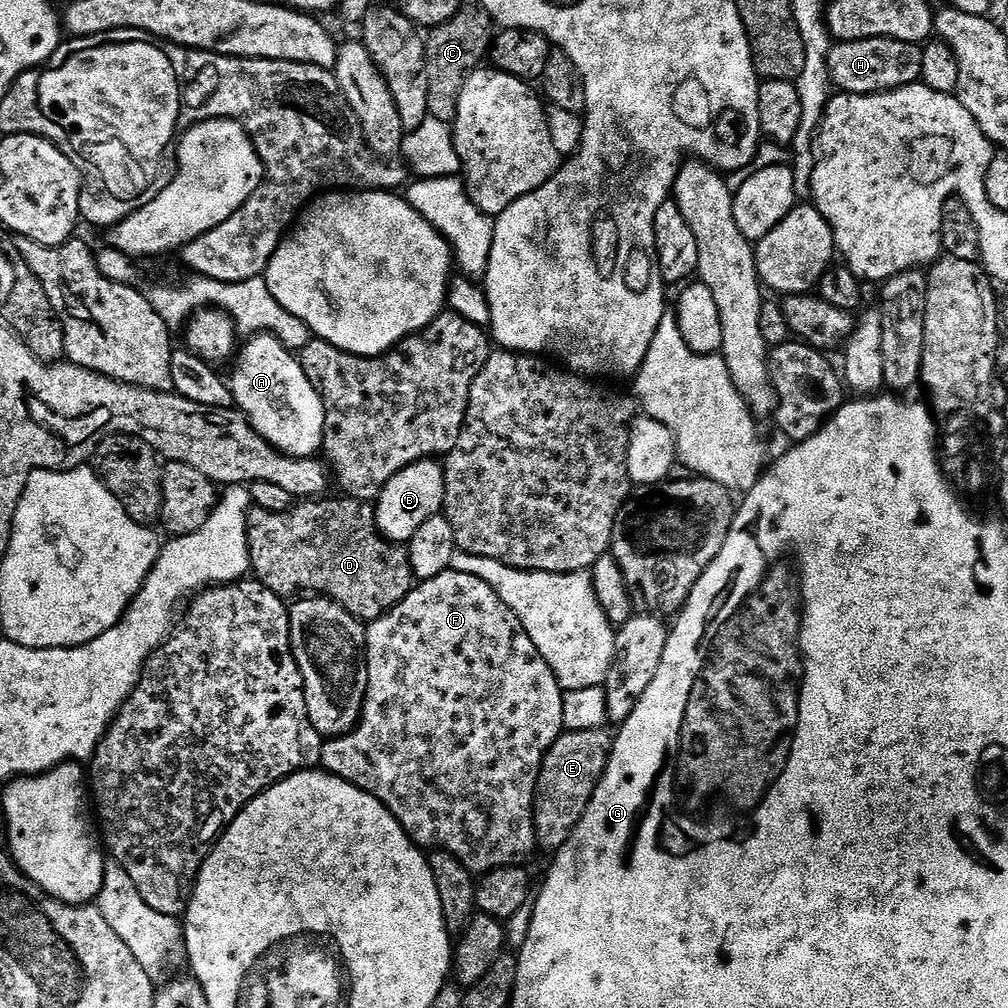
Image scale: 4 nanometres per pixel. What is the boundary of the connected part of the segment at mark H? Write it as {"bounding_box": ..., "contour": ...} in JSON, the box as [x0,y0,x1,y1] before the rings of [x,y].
{"bounding_box":[828,38,924,96],"contour":[[[862,38],[861,40],[841,40],[833,43],[832,49],[828,51],[828,69],[832,83],[841,93],[849,96],[872,96],[875,92],[893,92],[896,88],[905,88],[908,84],[915,84],[922,77],[922,54],[924,53],[923,47],[919,44],[911,44],[910,42],[902,42],[894,38]]]}

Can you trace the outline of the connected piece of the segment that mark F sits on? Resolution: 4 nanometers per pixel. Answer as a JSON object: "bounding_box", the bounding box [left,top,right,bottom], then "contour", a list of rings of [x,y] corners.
{"bounding_box":[319,570,565,874],"contour":[[[449,570],[449,571],[446,571],[446,572],[443,572],[443,573],[442,573],[442,574],[438,574],[438,575],[437,575],[437,576],[435,576],[435,577],[434,577],[434,578],[430,578],[430,579],[429,579],[429,580],[426,580],[426,581],[423,581],[423,582],[420,582],[420,583],[417,583],[417,584],[416,584],[416,585],[415,585],[415,587],[413,587],[413,589],[412,589],[412,592],[411,592],[411,593],[410,593],[410,595],[408,595],[408,596],[407,596],[407,597],[406,597],[406,598],[405,598],[405,600],[403,600],[403,601],[402,601],[402,603],[401,603],[401,604],[399,604],[399,605],[398,605],[398,606],[394,606],[394,607],[393,607],[393,608],[392,608],[392,609],[391,609],[391,610],[390,610],[390,611],[388,611],[388,612],[387,612],[387,614],[386,614],[386,615],[384,615],[384,616],[379,616],[379,617],[378,617],[378,619],[376,619],[376,620],[373,620],[373,621],[371,621],[371,623],[369,623],[369,624],[368,624],[368,625],[367,625],[367,628],[366,628],[366,663],[367,663],[367,666],[368,666],[368,689],[367,689],[367,690],[366,690],[366,698],[365,698],[365,699],[364,699],[364,709],[363,709],[363,710],[362,710],[362,714],[361,714],[361,715],[360,715],[360,723],[359,723],[359,724],[357,724],[357,726],[356,726],[356,729],[354,729],[354,730],[353,730],[353,731],[352,731],[352,732],[348,732],[348,733],[347,733],[347,734],[346,734],[346,735],[344,735],[344,736],[337,736],[337,737],[335,737],[335,738],[332,738],[332,739],[329,739],[329,740],[328,740],[328,741],[327,741],[327,743],[325,743],[325,745],[324,745],[324,748],[323,748],[323,750],[321,750],[321,751],[320,751],[320,763],[319,763],[319,767],[320,767],[320,768],[321,768],[321,769],[323,769],[323,771],[326,771],[326,772],[329,772],[329,774],[330,774],[330,775],[332,775],[332,776],[337,776],[337,777],[338,777],[338,778],[342,778],[342,779],[343,779],[343,780],[348,780],[348,781],[350,781],[350,783],[351,783],[351,784],[353,784],[353,785],[354,785],[354,786],[358,786],[358,787],[359,787],[359,788],[361,788],[361,789],[362,789],[362,791],[363,791],[363,792],[368,792],[368,793],[370,793],[370,795],[372,795],[372,796],[373,796],[373,797],[374,797],[374,798],[378,798],[378,799],[379,799],[379,800],[381,800],[381,801],[382,801],[382,802],[383,802],[383,803],[384,803],[384,805],[385,805],[385,806],[386,806],[386,807],[388,807],[388,809],[389,809],[389,810],[390,810],[390,814],[394,814],[394,818],[395,818],[395,819],[396,819],[396,821],[398,821],[398,822],[399,822],[399,823],[400,823],[400,825],[402,825],[402,826],[403,826],[403,827],[404,827],[404,832],[405,832],[405,833],[406,833],[406,834],[407,834],[407,835],[408,835],[408,837],[409,837],[409,838],[411,838],[411,839],[412,839],[412,841],[413,841],[413,842],[414,842],[414,843],[415,843],[415,844],[419,844],[419,845],[420,845],[420,847],[421,847],[421,849],[424,849],[424,850],[436,850],[436,849],[439,849],[439,848],[441,848],[441,849],[443,849],[443,851],[446,851],[446,852],[449,852],[449,853],[450,853],[450,854],[454,854],[454,858],[458,858],[458,862],[462,862],[462,866],[466,866],[466,870],[467,870],[467,871],[468,871],[468,872],[470,872],[470,873],[473,873],[473,874],[485,874],[485,873],[488,873],[488,872],[490,872],[490,871],[494,871],[494,870],[498,870],[498,869],[499,869],[499,868],[506,868],[506,867],[514,867],[514,866],[516,866],[516,865],[519,865],[519,866],[524,866],[524,865],[527,865],[527,864],[528,864],[528,862],[527,862],[527,860],[528,860],[528,859],[530,859],[530,858],[531,858],[531,856],[532,856],[532,851],[534,851],[534,850],[535,850],[535,851],[537,851],[537,848],[538,848],[538,845],[537,845],[537,843],[536,843],[536,827],[535,827],[535,826],[534,826],[534,818],[533,818],[533,817],[532,817],[532,809],[533,809],[533,808],[535,808],[535,807],[536,807],[536,787],[537,787],[537,786],[538,786],[538,774],[539,774],[539,773],[540,773],[540,771],[541,771],[541,770],[542,770],[542,762],[543,762],[543,761],[544,761],[544,759],[545,759],[545,758],[546,758],[546,754],[547,754],[547,753],[548,753],[548,751],[549,751],[549,750],[550,750],[550,746],[554,746],[554,742],[555,742],[555,741],[556,741],[556,739],[558,739],[558,738],[559,738],[559,737],[560,737],[560,734],[561,734],[561,732],[563,732],[563,731],[565,731],[565,726],[564,726],[564,723],[563,723],[563,722],[562,722],[562,702],[563,702],[563,701],[564,701],[564,692],[563,692],[563,691],[562,691],[562,689],[561,689],[561,687],[560,687],[560,683],[559,683],[559,682],[558,682],[558,678],[554,678],[554,670],[550,670],[550,666],[546,666],[546,658],[542,658],[542,654],[538,654],[538,646],[534,646],[534,642],[530,642],[530,634],[526,634],[526,630],[525,630],[525,629],[524,629],[524,627],[523,627],[523,626],[522,626],[522,622],[518,622],[518,618],[517,618],[517,617],[516,617],[516,615],[515,615],[515,614],[514,614],[514,610],[510,610],[510,606],[506,606],[506,602],[502,602],[502,598],[501,598],[501,597],[500,597],[500,595],[499,595],[499,594],[498,594],[498,593],[496,593],[496,591],[494,591],[494,589],[493,589],[493,588],[492,588],[492,587],[491,587],[491,586],[490,586],[490,585],[488,585],[488,584],[487,584],[487,583],[486,583],[486,582],[482,582],[482,578],[474,578],[474,574],[462,574],[462,573],[461,573],[461,572],[453,572],[453,571],[451,571],[451,570]]]}

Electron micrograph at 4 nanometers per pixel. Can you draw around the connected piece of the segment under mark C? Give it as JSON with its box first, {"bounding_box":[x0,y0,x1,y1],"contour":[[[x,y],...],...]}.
{"bounding_box":[427,2,494,125],"contour":[[[465,2],[442,26],[431,29],[427,37],[428,77],[430,78],[429,117],[451,125],[458,114],[458,98],[468,75],[485,63],[494,39],[492,15],[479,2]]]}

